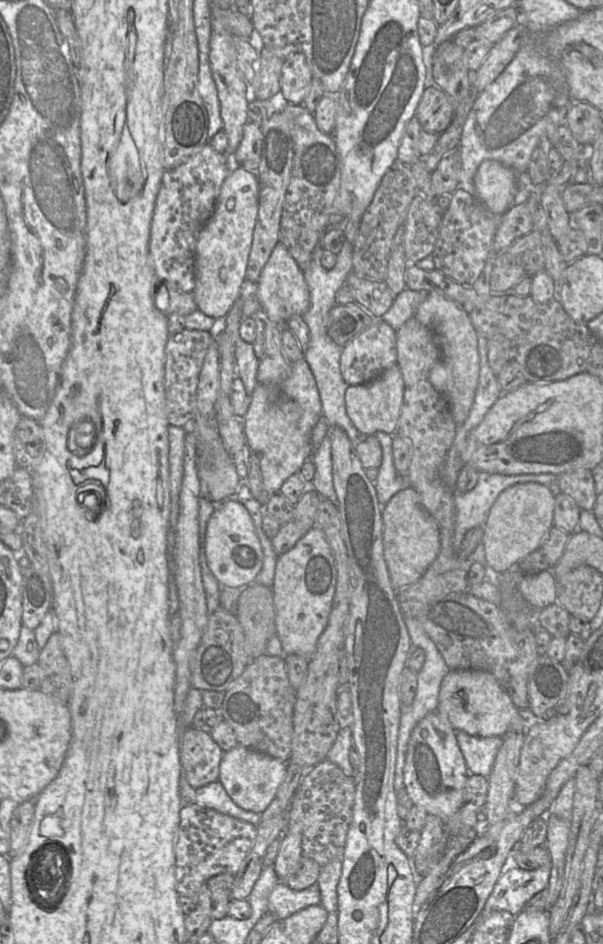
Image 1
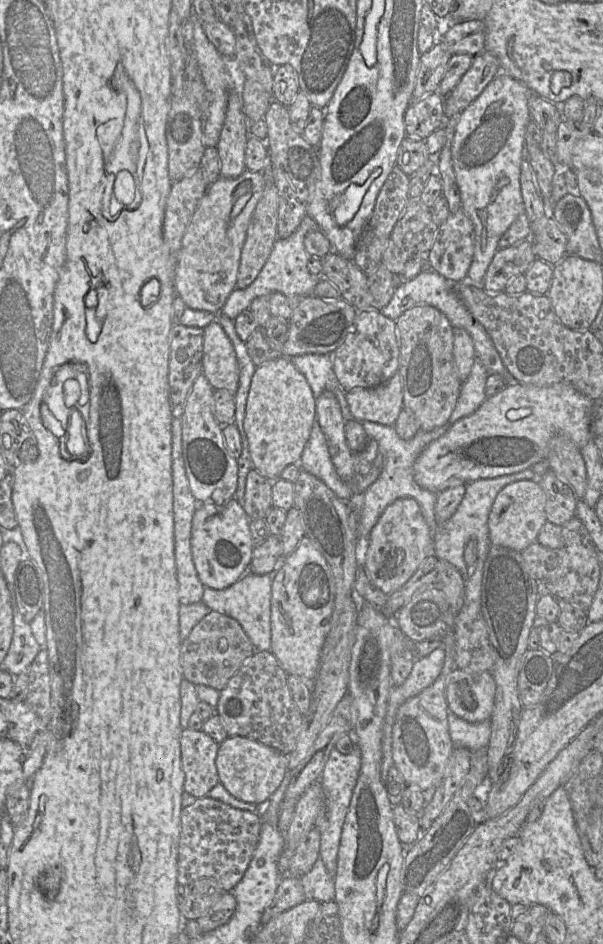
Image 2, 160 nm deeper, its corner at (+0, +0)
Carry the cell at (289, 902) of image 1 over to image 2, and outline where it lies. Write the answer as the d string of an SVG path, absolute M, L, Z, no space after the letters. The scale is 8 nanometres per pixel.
M320 857L314 863L312 869L300 879L306 900L334 901L334 878L330 876Z

